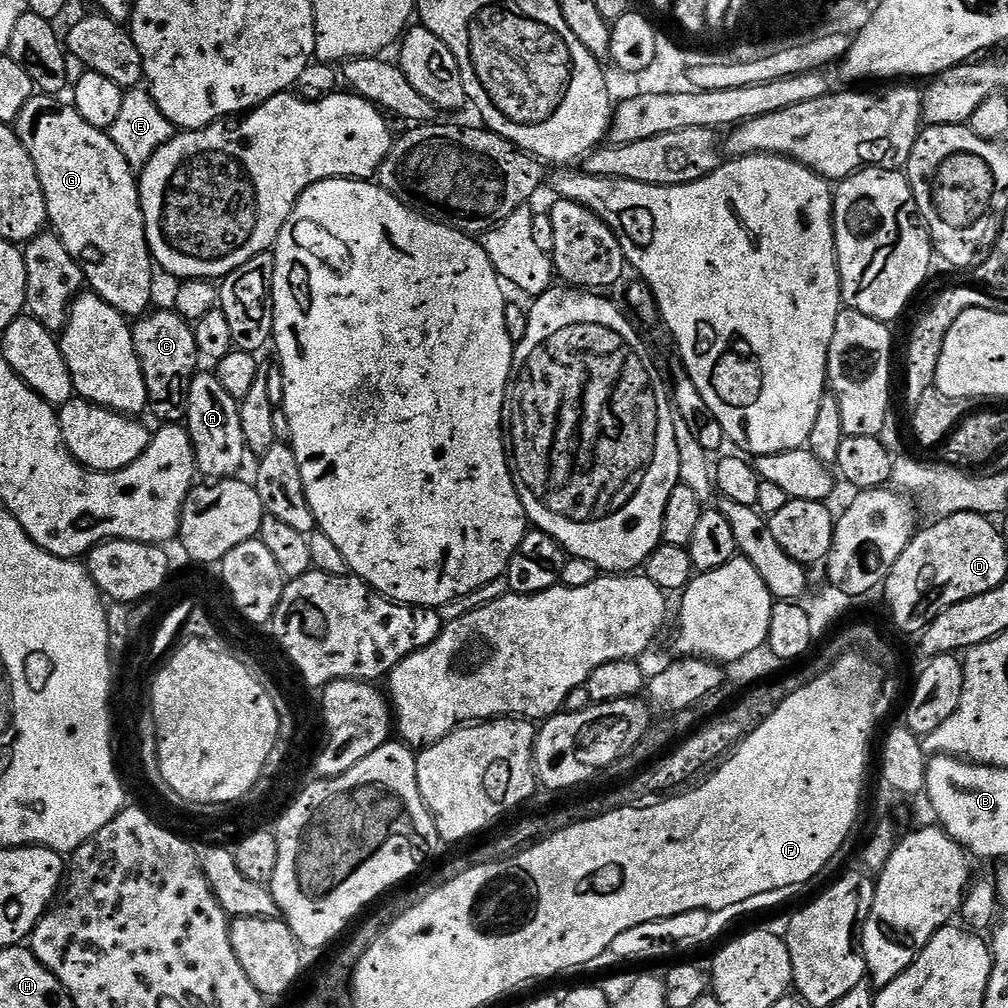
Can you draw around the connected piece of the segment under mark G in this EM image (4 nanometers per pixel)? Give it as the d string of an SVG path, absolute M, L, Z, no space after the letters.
M47 94L33 96L30 102L26 102L26 106L22 106L14 131L22 146L26 146L36 167L38 182L46 198L48 224L60 237L70 257L81 267L87 287L110 306L114 306L114 310L121 312L125 318L139 318L153 307L154 261L148 249L144 215L140 209L137 173L126 162L126 158L122 158L122 150L114 146L105 129L90 126L71 103L63 104L62 101Z

